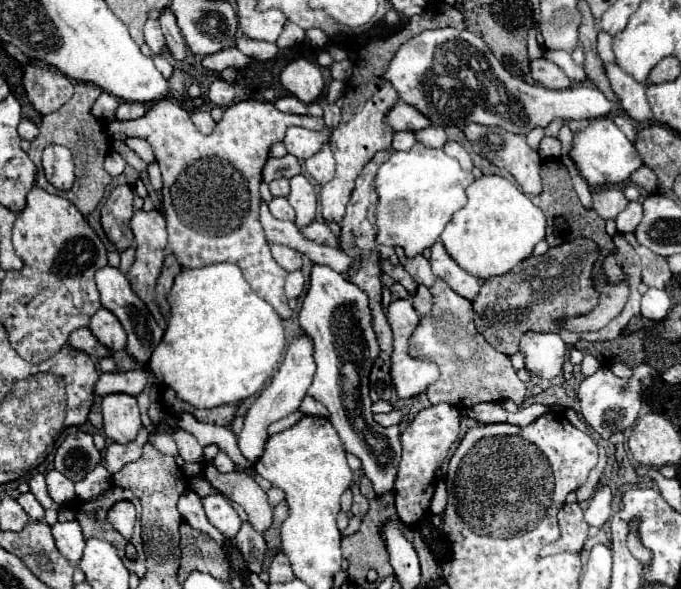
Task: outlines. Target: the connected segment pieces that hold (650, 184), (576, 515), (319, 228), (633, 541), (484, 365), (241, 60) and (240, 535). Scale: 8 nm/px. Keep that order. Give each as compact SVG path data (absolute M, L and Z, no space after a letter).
M647 166L637 168L637 172L633 172L633 176L629 176L629 180L637 186L643 186L649 192L657 192L657 178L655 178L653 170Z
M573 502L573 504L565 504L559 514L557 514L557 520L559 520L559 530L561 530L561 536L559 540L555 540L553 544L549 544L547 548L543 548L543 556L545 554L555 554L555 552L573 552L573 554L579 554L585 540L587 540L587 522L583 520L583 508Z
M315 220L315 222L307 224L307 226L301 226L299 232L301 232L303 236L307 236L309 240L313 240L313 242L319 242L319 244L327 244L327 246L339 248L339 238L331 234L331 230L327 228L325 222L317 222L317 220Z
M633 520L633 524L631 524L631 530L629 530L629 536L627 536L627 548L629 548L629 552L635 556L635 558L639 558L641 562L649 562L651 560L651 550L647 550L643 544L641 544L641 540L639 540L639 536L637 536L637 520Z
M397 248L397 258L417 284L429 286L429 292L433 296L431 312L421 316L421 324L417 324L409 340L409 354L413 358L433 360L441 370L439 380L427 388L427 398L431 400L431 404L447 402L463 410L479 402L499 402L509 398L517 406L521 406L527 388L517 378L511 360L505 354L497 352L489 342L485 342L481 334L475 332L471 302L455 294L443 280L433 276L429 260L425 260L421 254L407 258L403 250Z
M225 48L217 54L209 54L203 58L203 66L215 72L223 72L225 68L245 68L249 66L253 60L249 56L245 56L243 52L239 52L237 48Z
M243 522L239 532L237 532L237 536L235 536L235 542L237 542L237 548L241 550L249 570L251 568L261 568L263 556L265 556L263 534L253 530L253 526L249 522Z

